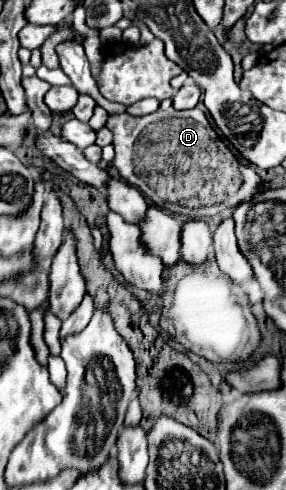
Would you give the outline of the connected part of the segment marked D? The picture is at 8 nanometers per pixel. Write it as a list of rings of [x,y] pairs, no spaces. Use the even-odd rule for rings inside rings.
[[[157,109],[145,117],[127,113],[109,115],[105,127],[113,131],[115,143],[115,159],[111,165],[127,183],[149,197],[153,205],[173,215],[187,219],[213,217],[265,189],[265,179],[249,165],[237,161],[231,149],[213,137],[217,133],[201,109]],[[205,185],[211,189],[201,195],[201,187]]]

